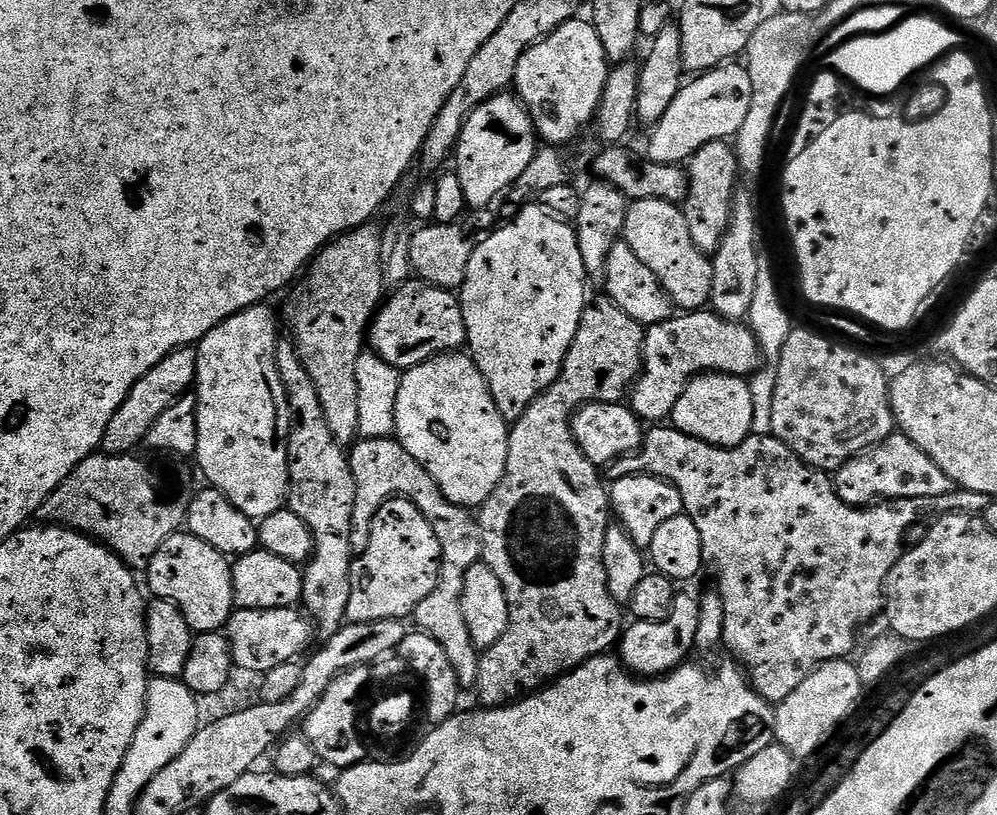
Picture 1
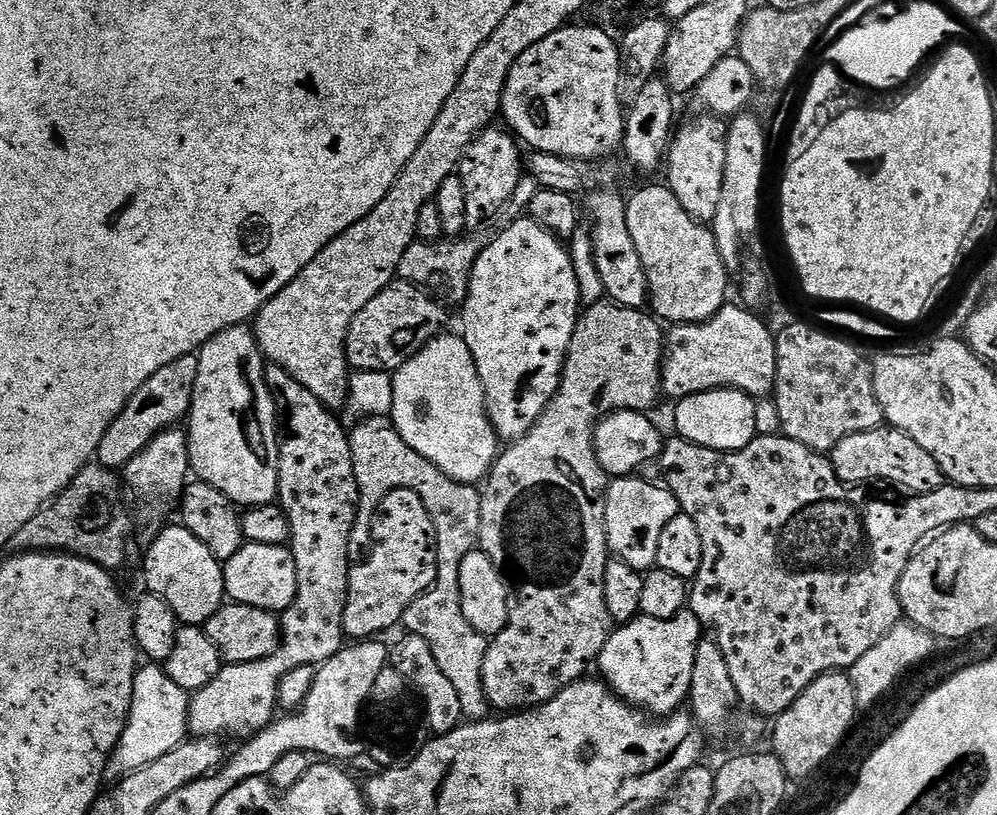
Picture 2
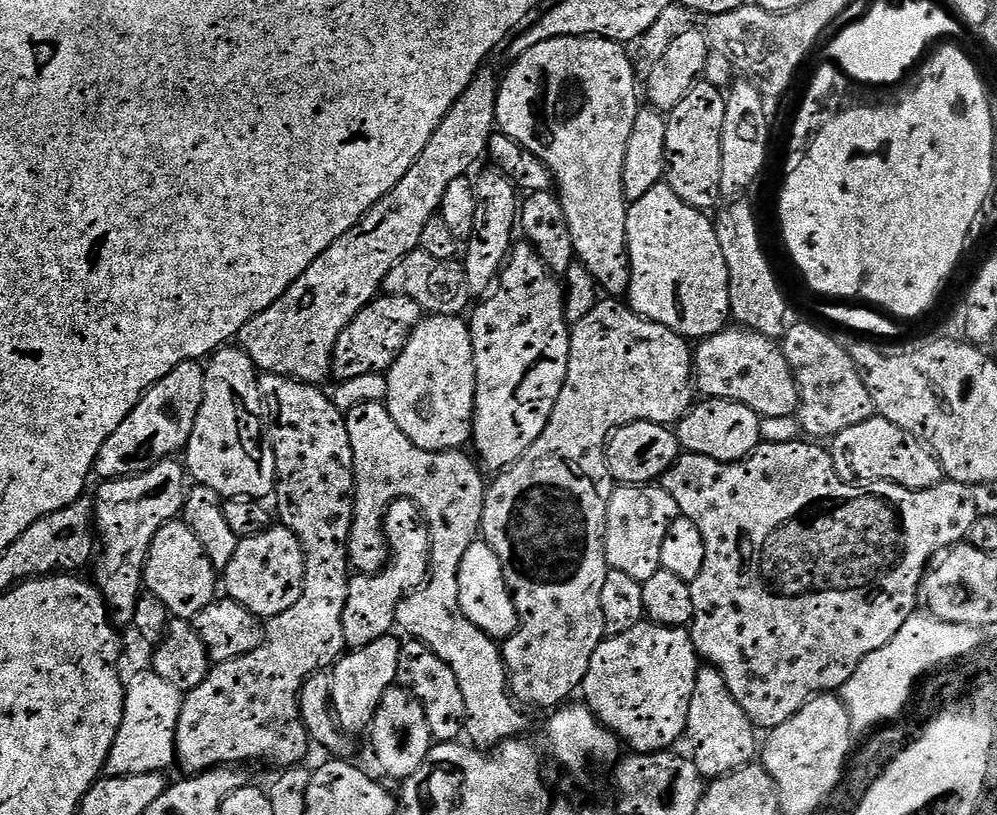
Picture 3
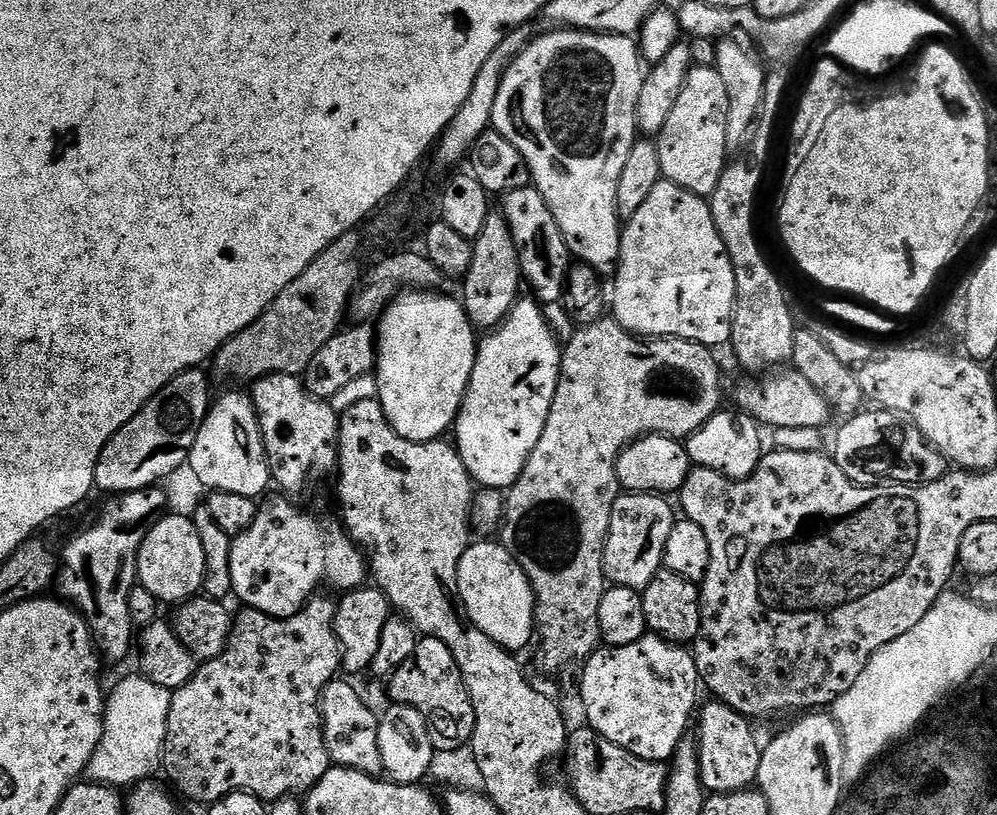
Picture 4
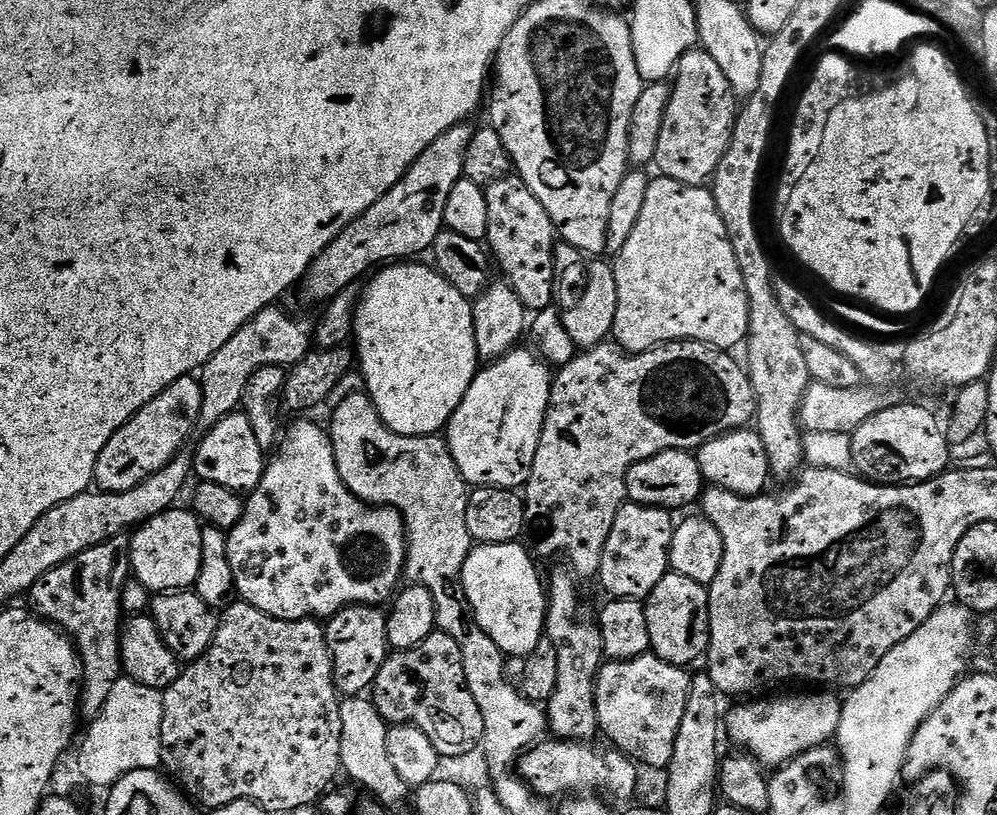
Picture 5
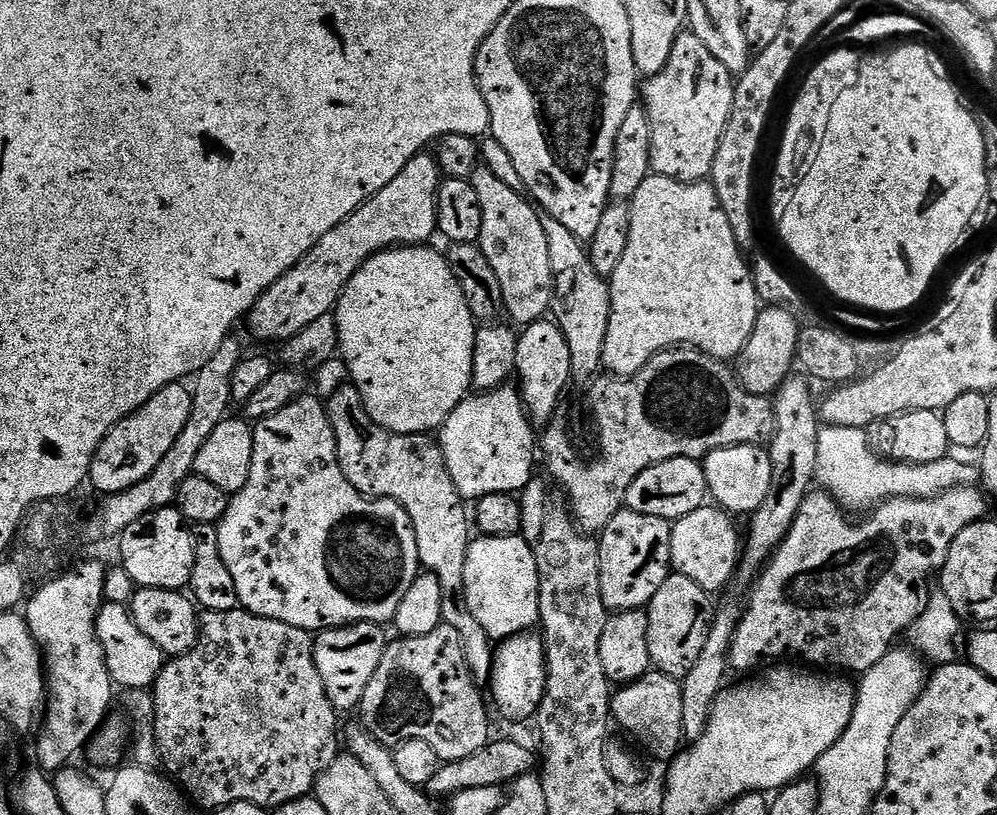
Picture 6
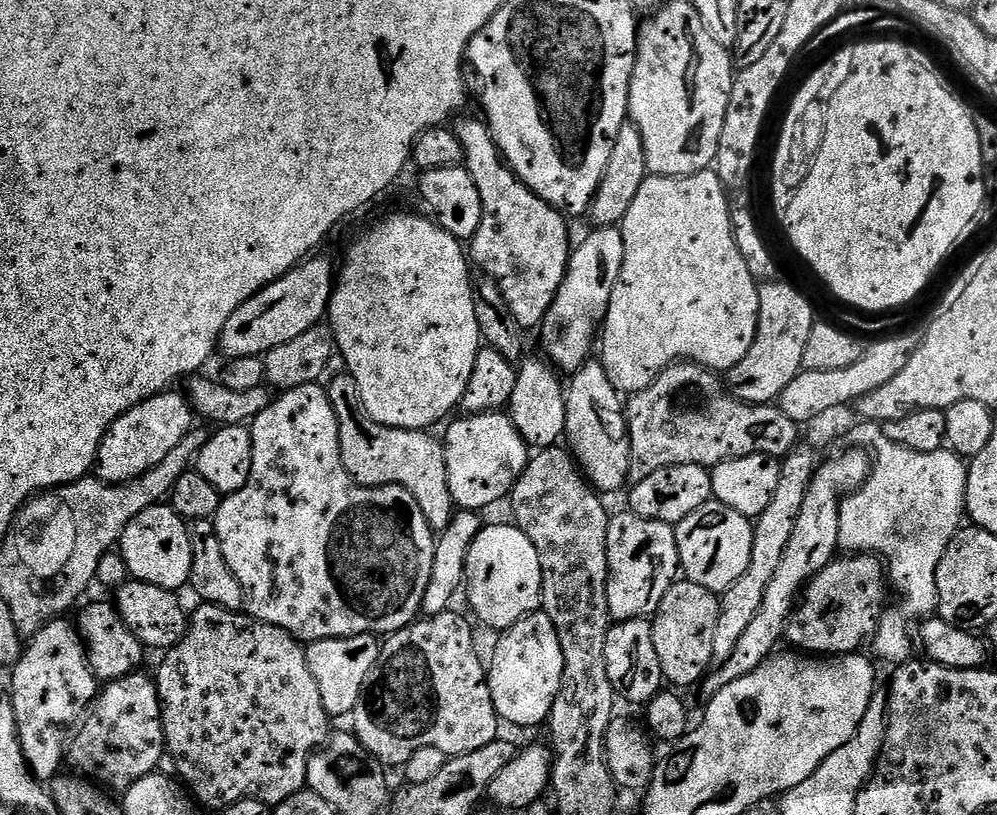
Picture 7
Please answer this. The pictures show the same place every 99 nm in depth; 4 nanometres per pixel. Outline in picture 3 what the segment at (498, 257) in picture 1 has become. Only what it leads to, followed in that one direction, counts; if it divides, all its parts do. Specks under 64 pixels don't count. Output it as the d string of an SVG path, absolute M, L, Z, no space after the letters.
M517 243L508 253L508 263L500 269L494 291L477 303L481 304L470 319L476 367L471 443L476 444L475 455L479 463L492 474L503 472L534 446L542 430L546 430L546 422L550 422L558 394L562 394L562 382L570 358L570 325L564 316L564 288L561 281L551 275L555 276L531 244Z

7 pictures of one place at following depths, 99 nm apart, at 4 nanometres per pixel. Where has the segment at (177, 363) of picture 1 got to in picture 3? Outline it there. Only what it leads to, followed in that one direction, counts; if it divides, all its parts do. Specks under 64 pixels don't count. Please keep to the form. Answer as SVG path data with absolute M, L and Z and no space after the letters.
M184 360L137 402L126 422L122 422L122 426L118 426L118 430L106 438L98 454L94 472L97 477L101 476L101 481L136 476L139 472L150 470L150 466L187 449L204 397L204 369L203 363Z

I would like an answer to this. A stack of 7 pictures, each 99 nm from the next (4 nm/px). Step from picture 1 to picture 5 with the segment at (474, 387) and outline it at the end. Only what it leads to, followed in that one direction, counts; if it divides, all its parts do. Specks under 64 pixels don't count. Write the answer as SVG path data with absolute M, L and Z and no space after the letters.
M392 262L381 267L371 277L368 288L363 289L359 303L355 307L354 315L354 342L356 340L355 355L358 357L358 372L362 377L366 394L372 399L372 405L378 410L382 422L391 432L399 436L435 436L443 433L448 427L448 421L458 410L466 390L472 384L472 379L478 371L478 357L476 355L476 343L474 342L474 322L472 321L472 306L470 300L459 293L458 290L437 272L435 267L424 264L412 264L416 262Z

